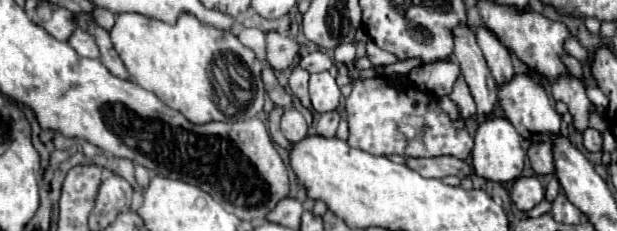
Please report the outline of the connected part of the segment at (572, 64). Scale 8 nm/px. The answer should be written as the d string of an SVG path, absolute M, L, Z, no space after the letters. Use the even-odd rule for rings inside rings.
M565 54L562 60L571 74L583 81L583 70L580 62L569 54Z

